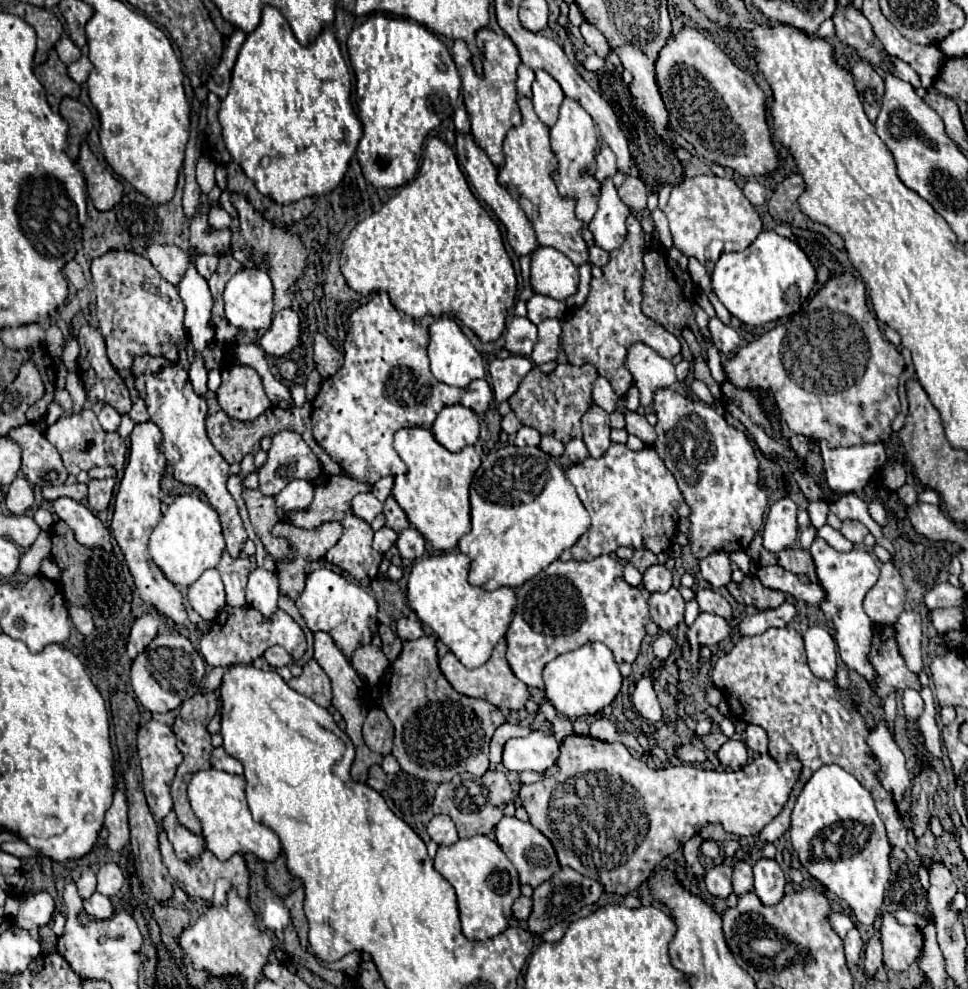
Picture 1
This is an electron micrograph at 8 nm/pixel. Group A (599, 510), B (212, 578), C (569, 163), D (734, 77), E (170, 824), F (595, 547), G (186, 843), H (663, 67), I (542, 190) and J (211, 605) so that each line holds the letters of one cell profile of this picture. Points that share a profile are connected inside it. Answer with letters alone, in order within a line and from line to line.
A F
B J
C
D H
E G
I

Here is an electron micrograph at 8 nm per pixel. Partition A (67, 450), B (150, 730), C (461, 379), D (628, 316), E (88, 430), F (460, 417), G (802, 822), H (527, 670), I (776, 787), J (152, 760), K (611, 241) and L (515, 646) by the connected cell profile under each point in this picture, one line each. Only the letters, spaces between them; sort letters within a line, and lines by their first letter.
A E
B J
C
D
F
G
H L
I
K

